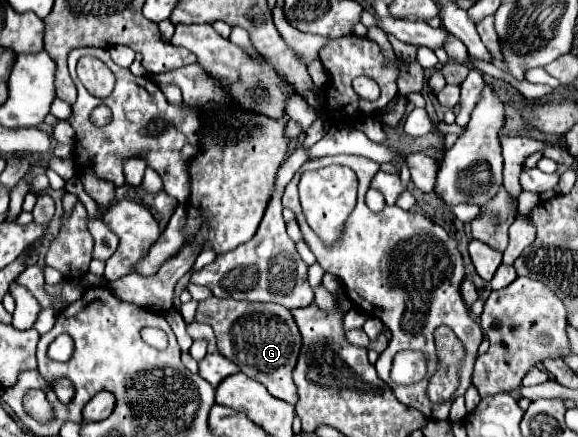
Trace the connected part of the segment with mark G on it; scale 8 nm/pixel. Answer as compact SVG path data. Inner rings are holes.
M208 297L198 303L196 321L212 325L218 339L218 351L234 361L248 377L260 381L272 397L292 405L298 401L296 385L292 383L292 371L300 353L302 339L286 307Z

